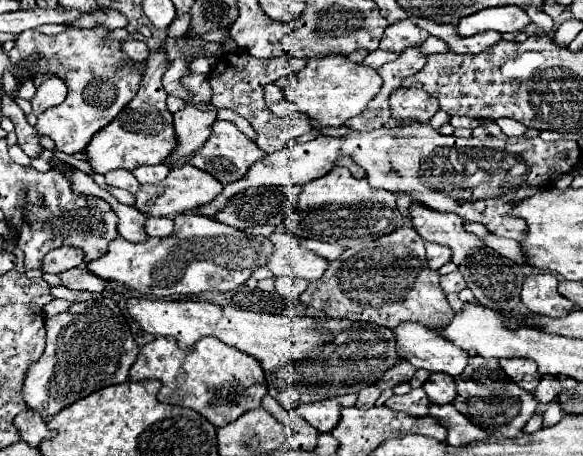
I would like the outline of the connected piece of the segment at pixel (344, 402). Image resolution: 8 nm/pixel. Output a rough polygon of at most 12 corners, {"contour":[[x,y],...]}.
{"contour":[[357,396],[301,404],[295,412],[317,432],[331,432],[339,412]]}

